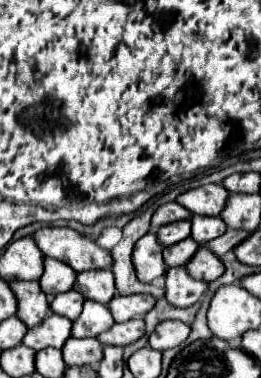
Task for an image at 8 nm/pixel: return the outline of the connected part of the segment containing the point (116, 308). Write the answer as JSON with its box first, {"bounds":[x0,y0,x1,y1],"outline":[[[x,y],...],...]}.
{"bounds":[109,294,155,322],"outline":[[[117,294],[109,302],[109,310],[111,310],[115,322],[143,318],[153,308],[155,308],[155,298],[151,294],[129,294],[129,296]]]}

